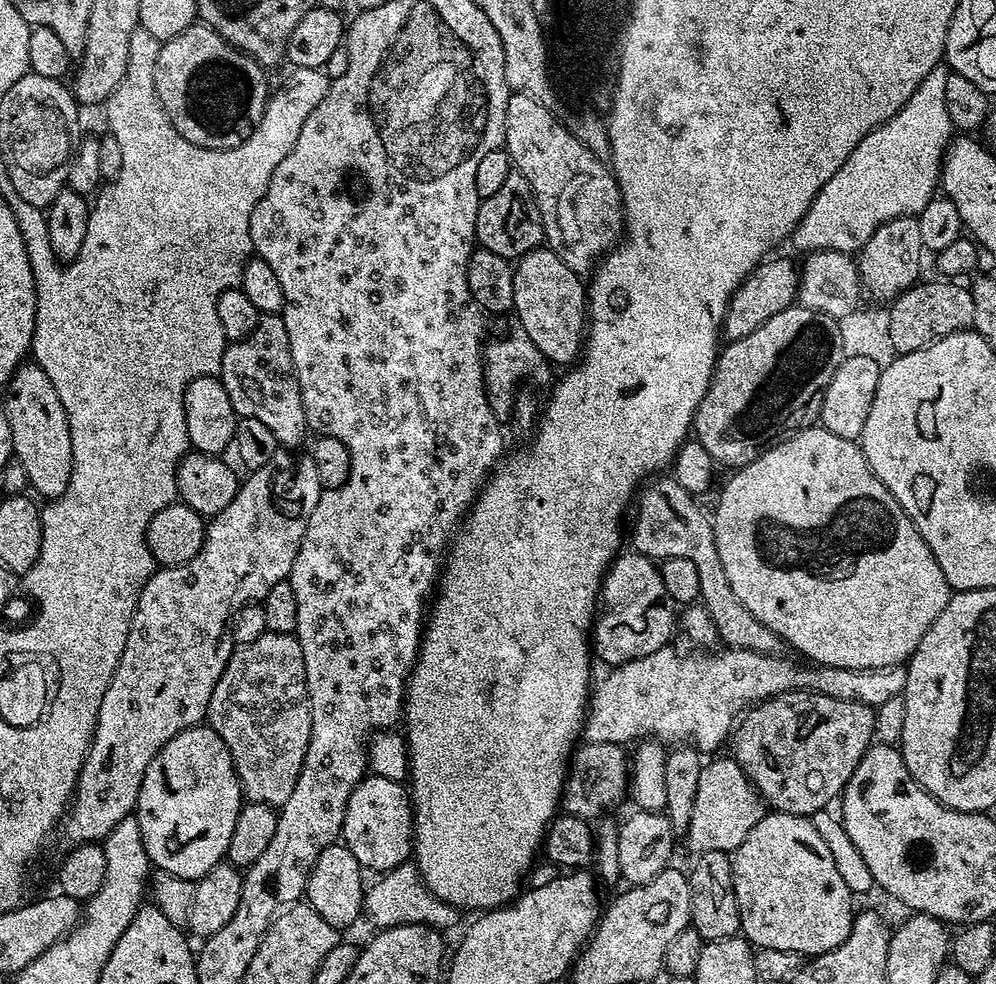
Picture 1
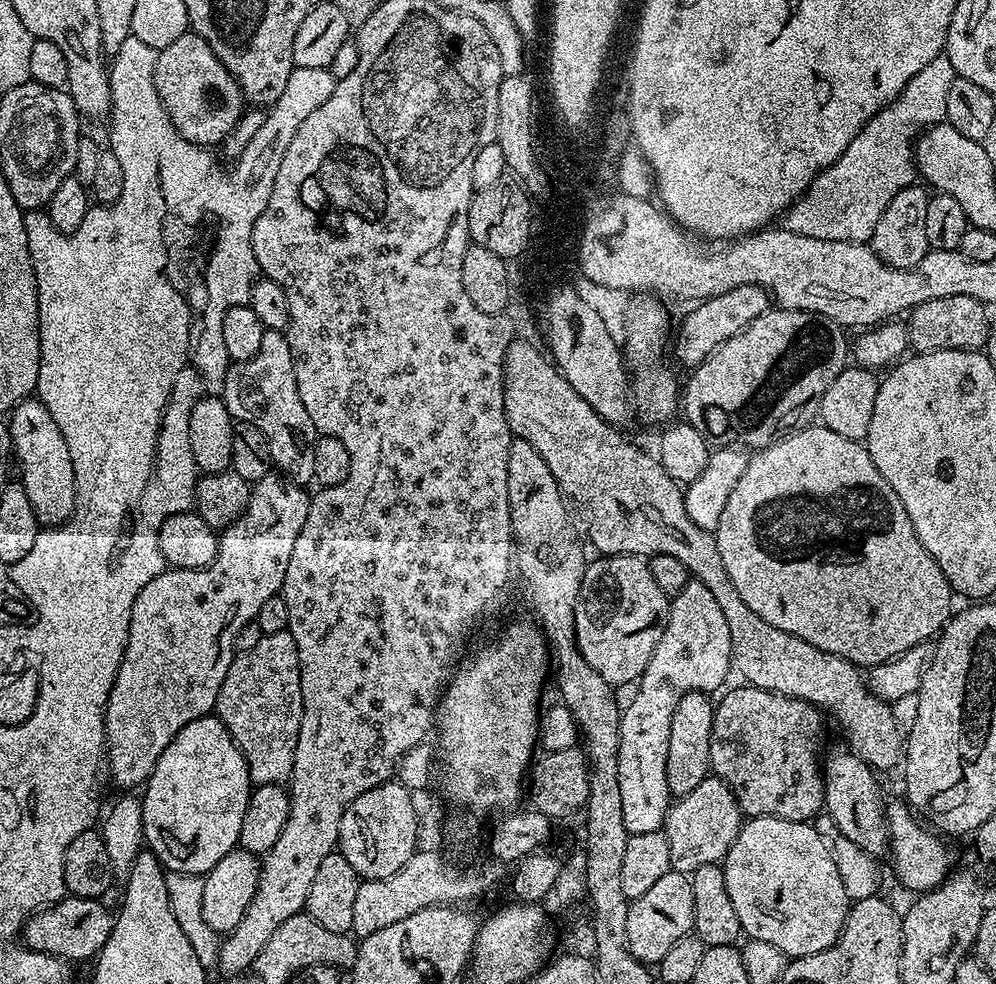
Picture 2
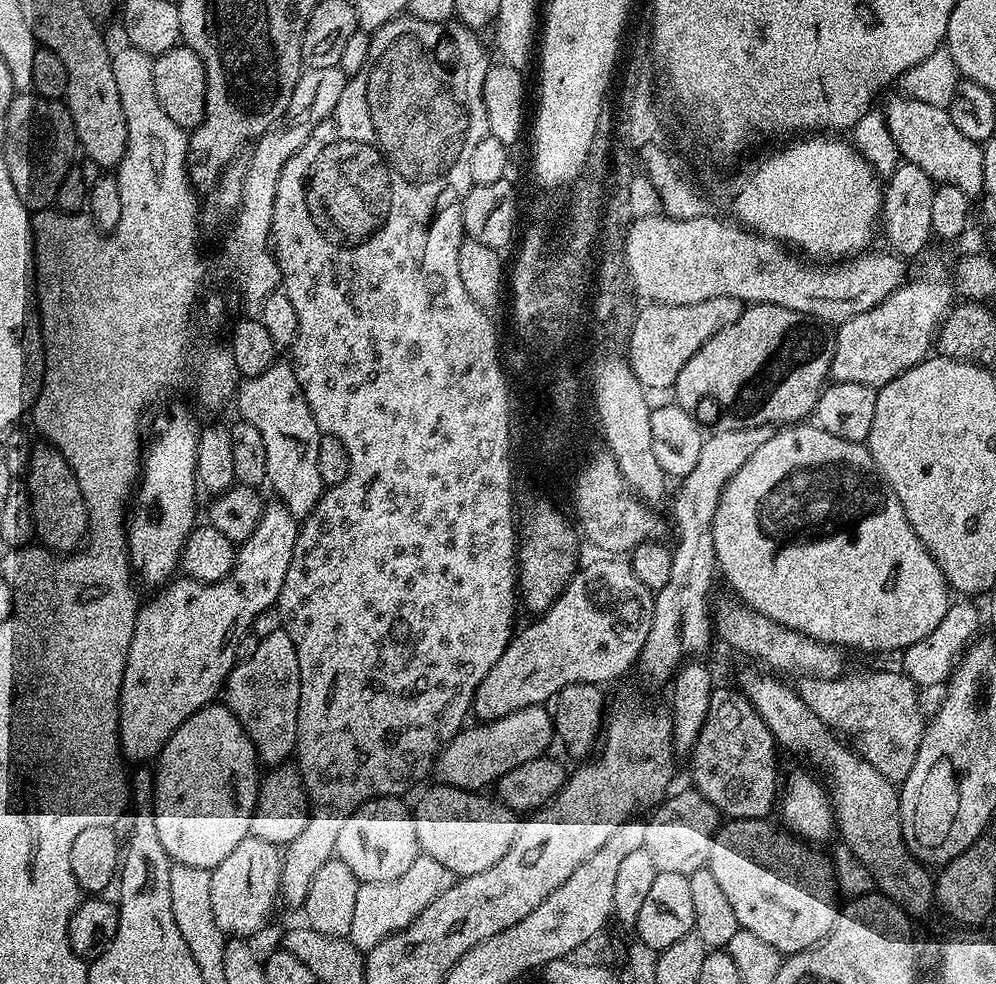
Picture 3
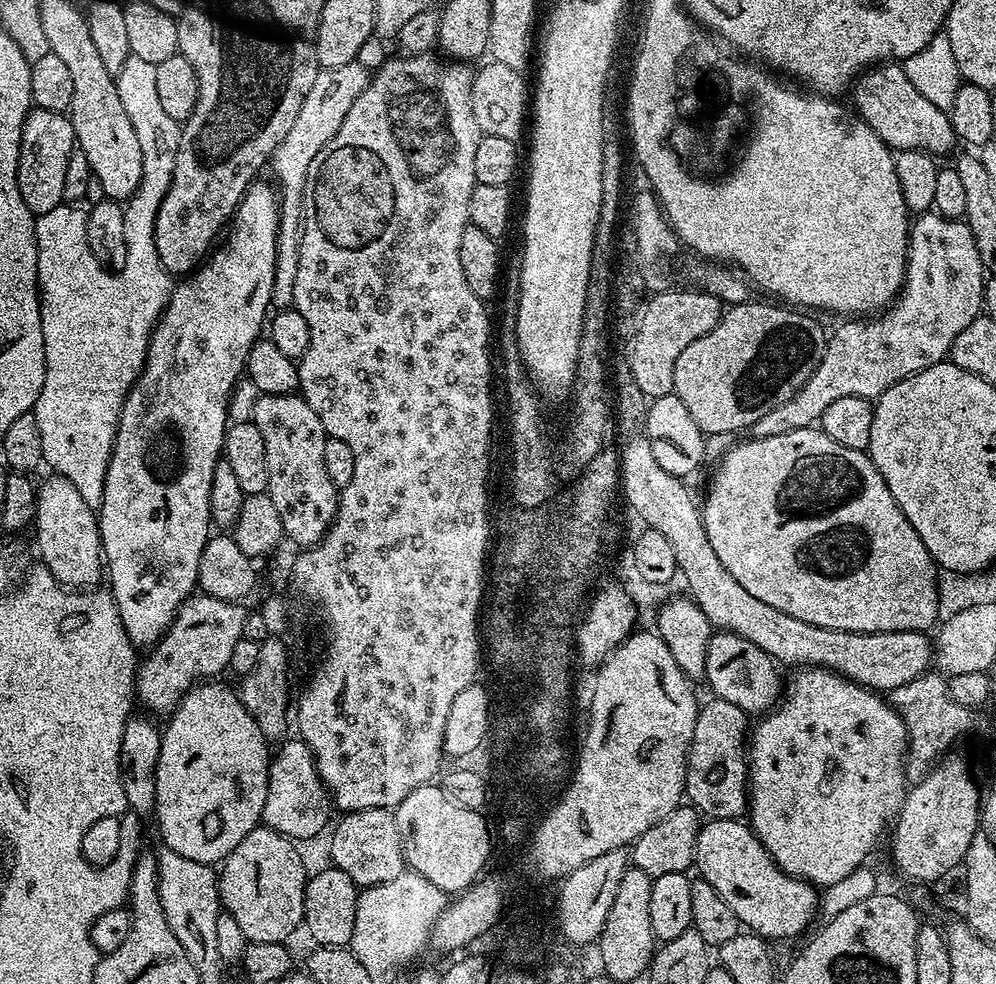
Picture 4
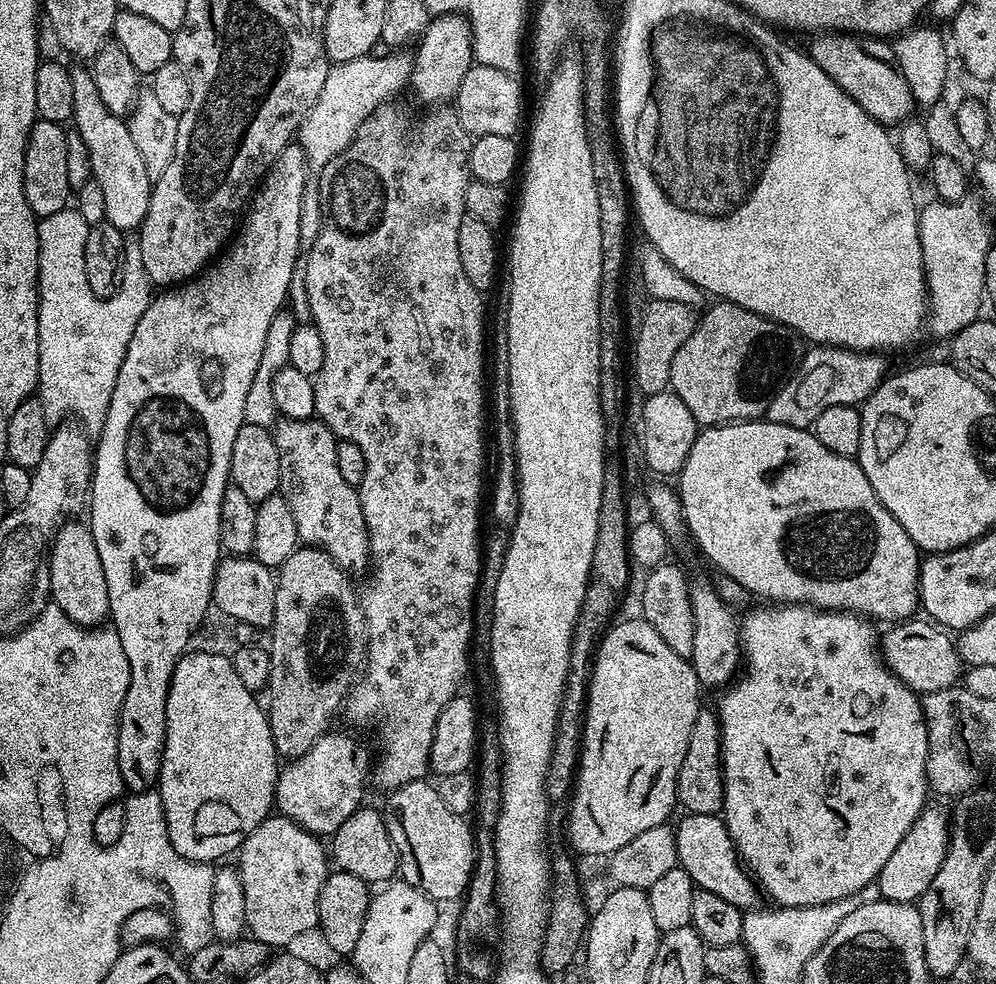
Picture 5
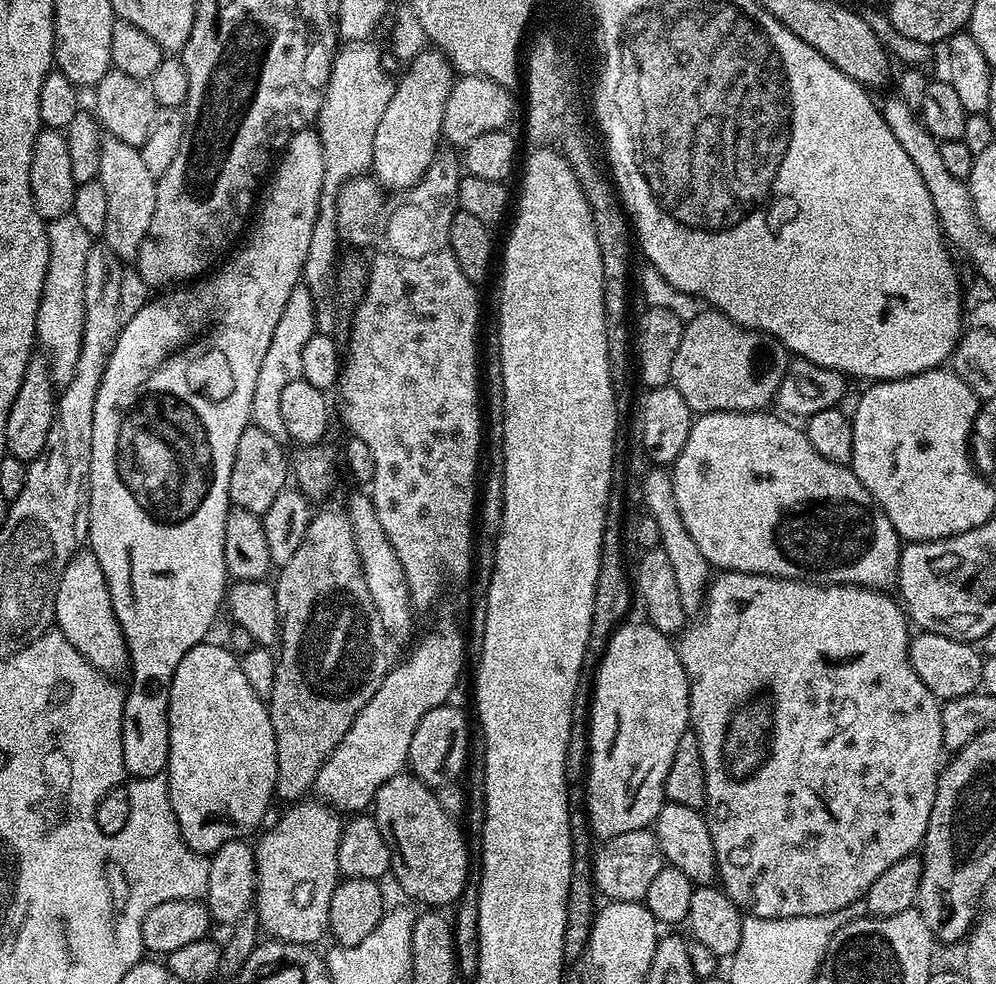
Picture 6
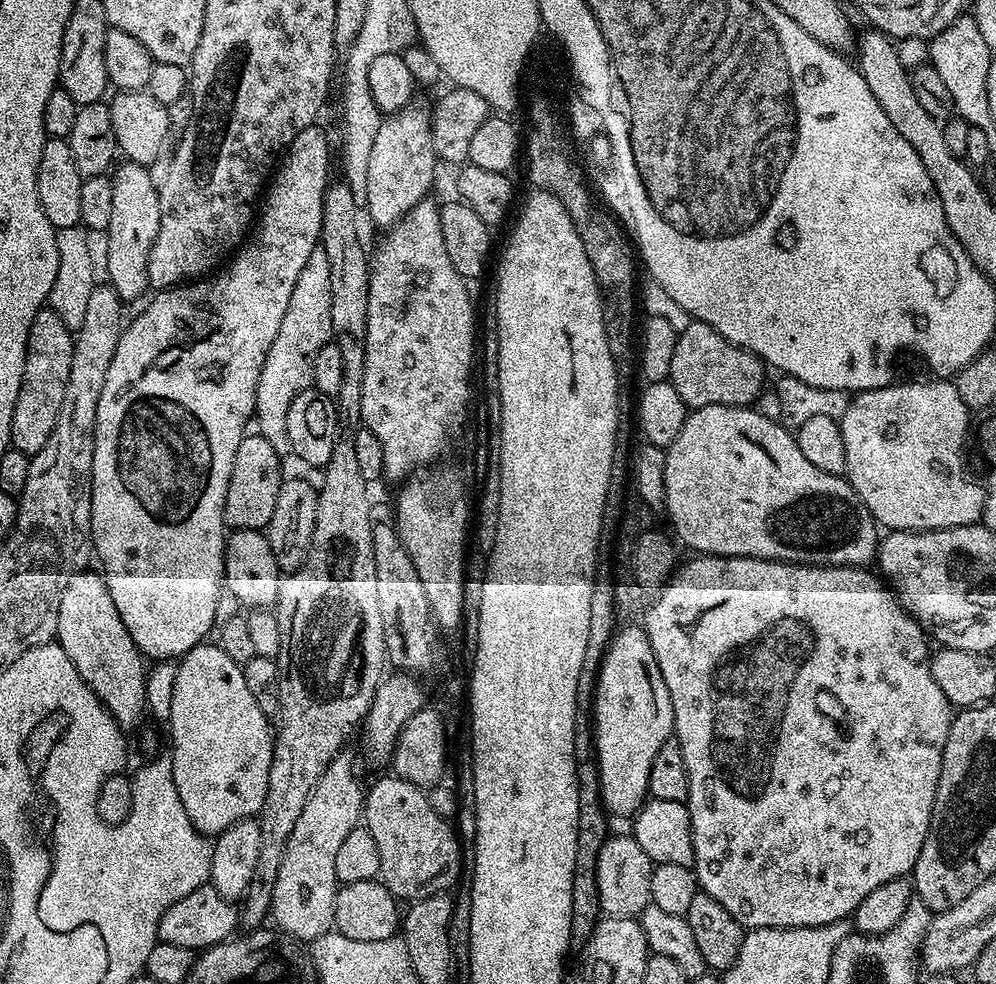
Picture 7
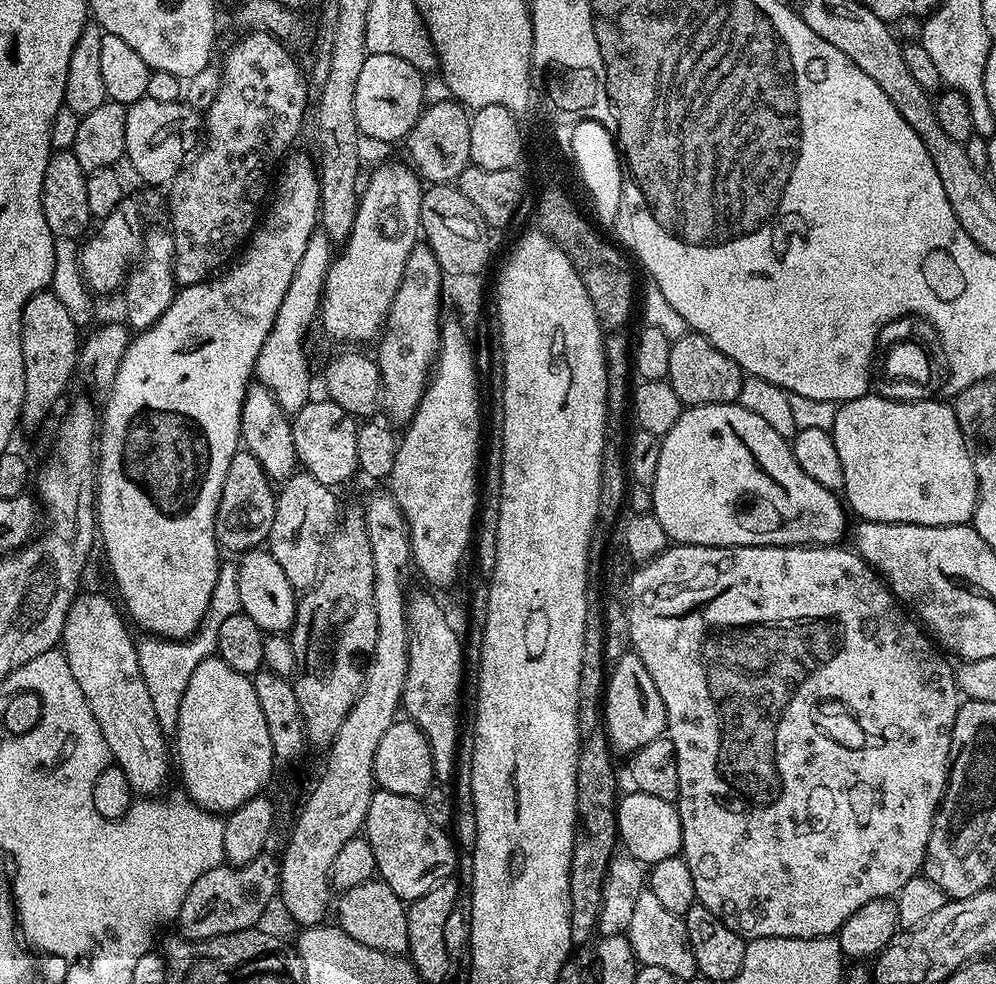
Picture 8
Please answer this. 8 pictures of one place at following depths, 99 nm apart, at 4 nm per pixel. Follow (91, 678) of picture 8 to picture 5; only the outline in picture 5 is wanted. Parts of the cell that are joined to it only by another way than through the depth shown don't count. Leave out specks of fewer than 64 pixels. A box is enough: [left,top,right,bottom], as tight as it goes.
[48,522,110,628]

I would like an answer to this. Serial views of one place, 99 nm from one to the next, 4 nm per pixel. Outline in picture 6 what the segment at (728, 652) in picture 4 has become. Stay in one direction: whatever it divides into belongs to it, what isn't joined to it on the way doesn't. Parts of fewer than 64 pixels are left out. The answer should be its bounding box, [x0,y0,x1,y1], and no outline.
[641,466,710,614]

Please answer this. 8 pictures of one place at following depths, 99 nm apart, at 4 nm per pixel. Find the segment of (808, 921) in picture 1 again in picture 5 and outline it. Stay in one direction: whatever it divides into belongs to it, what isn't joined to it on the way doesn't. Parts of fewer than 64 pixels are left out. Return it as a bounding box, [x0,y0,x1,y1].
[675,814,762,910]

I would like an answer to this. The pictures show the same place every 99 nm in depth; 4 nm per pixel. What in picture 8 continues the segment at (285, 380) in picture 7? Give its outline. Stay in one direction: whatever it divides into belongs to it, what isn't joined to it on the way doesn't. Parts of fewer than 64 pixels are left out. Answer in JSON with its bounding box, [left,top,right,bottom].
[255,228,330,414]

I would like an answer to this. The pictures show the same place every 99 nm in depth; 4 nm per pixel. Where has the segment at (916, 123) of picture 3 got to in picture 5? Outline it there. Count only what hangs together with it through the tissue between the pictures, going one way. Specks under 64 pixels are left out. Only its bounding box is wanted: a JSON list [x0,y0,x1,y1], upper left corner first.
[806,32,914,126]

